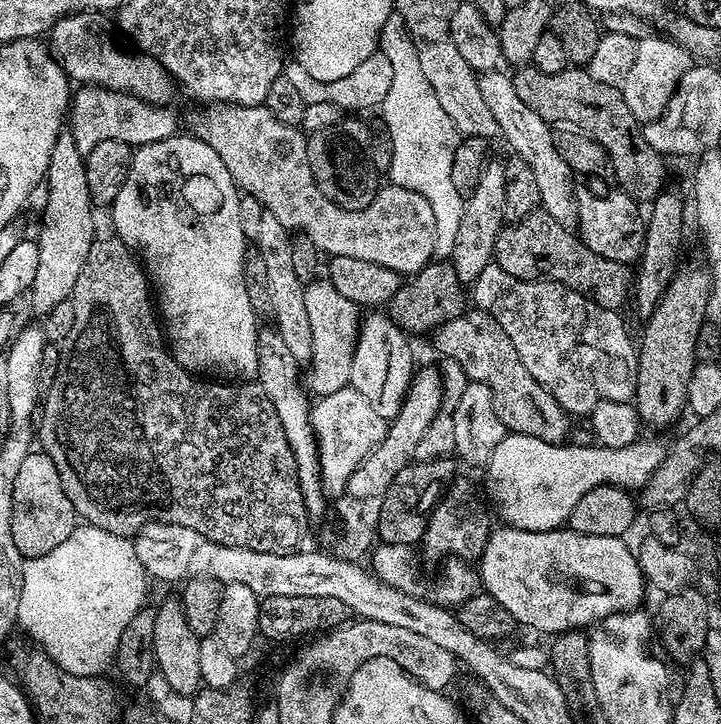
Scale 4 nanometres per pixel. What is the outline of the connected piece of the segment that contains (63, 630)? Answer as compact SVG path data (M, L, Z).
M81 523L72 531L70 538L66 538L66 542L62 542L62 546L58 546L55 550L50 550L50 554L42 554L33 560L25 559L20 569L20 597L18 598L18 624L22 629L23 635L27 637L33 645L44 649L46 654L50 654L50 658L54 662L58 662L58 666L62 666L62 670L66 670L70 674L78 674L79 676L98 676L104 667L109 667L118 650L118 638L122 638L122 630L126 630L126 626L130 622L130 618L134 618L134 614L138 614L138 610L145 607L148 596L148 584L150 577L145 572L142 564L135 554L135 546L133 541L127 536L119 536L118 534L110 534L106 530L96 528L93 524Z

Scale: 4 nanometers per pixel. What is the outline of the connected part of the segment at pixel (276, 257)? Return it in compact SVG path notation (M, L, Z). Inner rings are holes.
M264 212L260 223L258 238L254 241L255 248L262 254L266 265L266 274L270 281L270 312L276 315L274 327L282 334L282 342L290 349L290 354L298 362L307 362L312 358L312 339L310 338L310 318L306 314L305 285L300 284L294 274L292 255L290 254L293 237L288 228L274 218L274 214Z

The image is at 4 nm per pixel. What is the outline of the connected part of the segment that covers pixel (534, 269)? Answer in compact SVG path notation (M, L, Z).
M542 210L509 223L498 234L494 262L514 278L523 280L553 280L575 292L588 296L598 306L623 309L634 288L634 272L622 262L602 258L585 246L573 229L562 226Z

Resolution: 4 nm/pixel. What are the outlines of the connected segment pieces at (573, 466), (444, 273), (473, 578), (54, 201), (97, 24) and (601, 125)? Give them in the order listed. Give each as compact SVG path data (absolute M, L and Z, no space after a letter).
M507 433L497 449L492 453L486 465L488 486L492 498L498 508L497 515L509 527L530 530L531 532L557 531L563 527L573 512L579 499L598 485L616 485L631 492L639 491L653 476L654 470L662 464L668 446L658 438L643 437L622 447L606 447L590 444L590 446L570 446L571 444L554 444L532 438L529 435Z
M433 259L420 272L401 283L398 294L386 305L387 315L409 334L415 332L435 333L437 328L458 318L466 310L466 285L454 272L454 266L447 259Z
M377 543L370 553L370 571L381 583L386 586L397 588L408 592L411 596L423 597L426 593L427 599L441 608L451 609L453 606L464 604L470 598L474 598L481 591L479 571L471 563L459 558L448 558L439 565L440 573L427 584L424 576L420 573L420 564L411 547L407 544Z
M61 130L50 150L44 221L40 224L40 236L35 237L38 246L38 274L34 277L30 295L33 313L40 318L54 310L58 302L71 297L74 282L78 282L78 274L82 274L82 265L86 263L86 254L90 254L90 246L98 236L96 224L92 221L94 205L86 186L84 158L85 153L74 146L71 131Z
M73 12L52 25L46 36L46 43L68 75L69 81L80 86L127 92L129 96L136 96L148 104L171 105L174 81L168 71L153 56L147 56L139 50L127 52L112 37L112 32L108 29L108 19L107 15L99 12Z
M520 66L511 73L514 90L518 90L518 98L538 114L547 124L553 126L567 125L569 129L584 133L591 140L597 140L606 150L612 163L612 176L617 180L619 191L632 197L637 202L651 202L659 192L665 191L664 179L668 176L665 157L660 155L650 142L646 142L641 121L630 114L630 106L626 106L623 91L615 83L598 82L587 70L580 66L570 66L558 74L546 74L531 66Z

